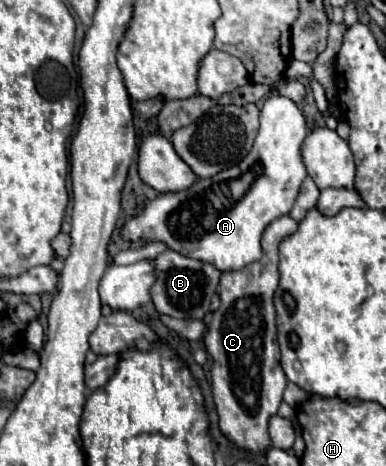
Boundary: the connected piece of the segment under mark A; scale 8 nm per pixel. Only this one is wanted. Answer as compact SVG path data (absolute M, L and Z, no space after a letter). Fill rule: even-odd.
M286 96L266 98L260 110L258 136L240 164L222 170L212 178L196 180L186 190L158 194L142 212L124 220L120 238L124 242L164 242L172 250L188 246L182 250L186 256L210 264L222 274L242 270L246 264L260 260L260 238L264 228L274 218L292 210L298 188L306 178L306 168L300 158L300 144L306 134L306 118L298 104ZM236 180L248 182L244 194L238 198L232 194L232 184Z

